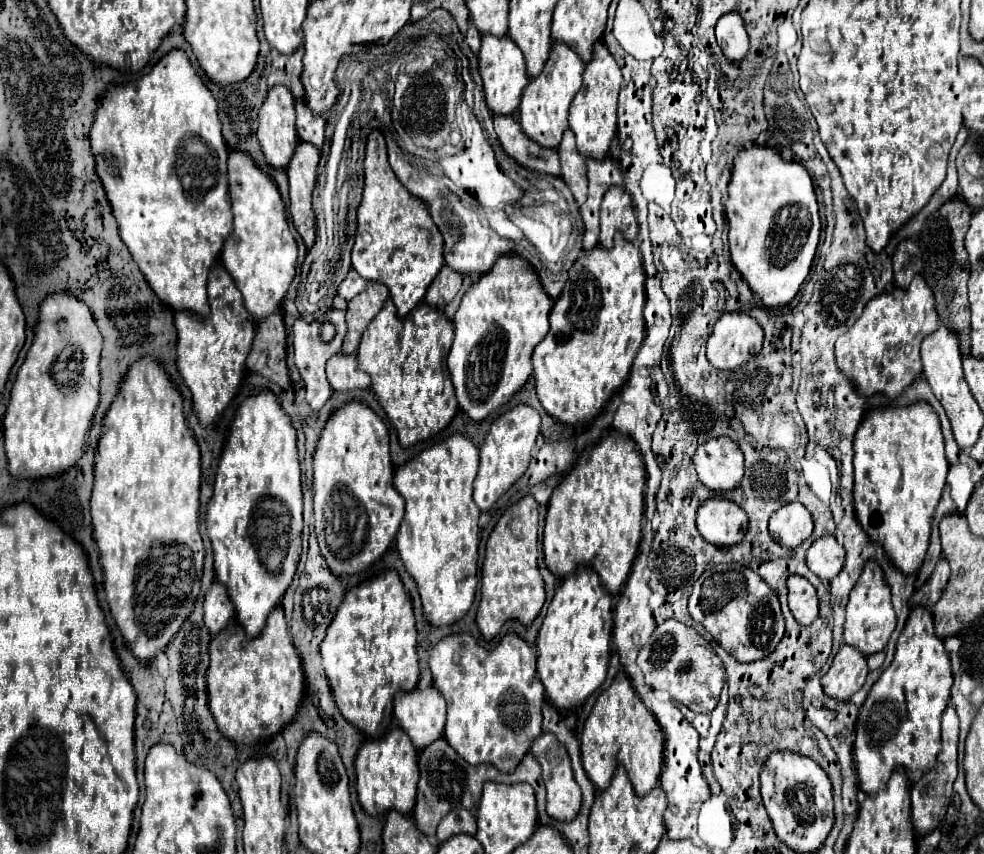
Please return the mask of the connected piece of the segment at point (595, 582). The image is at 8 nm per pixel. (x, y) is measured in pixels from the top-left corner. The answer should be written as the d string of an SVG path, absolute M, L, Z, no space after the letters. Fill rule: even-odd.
M578 567L576 573L562 579L554 599L548 607L548 613L538 631L538 679L544 685L546 697L558 709L568 709L584 703L606 679L608 661L610 661L610 635L612 635L612 595L602 585L598 573L592 567Z

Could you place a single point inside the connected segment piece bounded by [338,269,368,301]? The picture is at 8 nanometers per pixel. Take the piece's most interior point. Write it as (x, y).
(353, 284)

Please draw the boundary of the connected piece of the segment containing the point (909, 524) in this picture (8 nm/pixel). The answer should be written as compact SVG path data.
M916 401L916 405L906 407L876 407L866 413L860 429L854 437L854 509L860 525L870 535L872 541L880 543L890 559L902 573L914 573L920 569L928 539L934 509L940 501L942 489L946 485L948 461L944 455L944 439L940 429L940 419L930 405Z

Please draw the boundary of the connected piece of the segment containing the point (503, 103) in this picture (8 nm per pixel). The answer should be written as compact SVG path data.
M490 33L482 35L482 45L480 45L480 75L484 81L484 93L486 93L486 103L492 109L492 113L514 113L520 103L522 89L528 83L528 73L526 73L526 63L516 47L516 43L510 41L510 37L494 37Z

